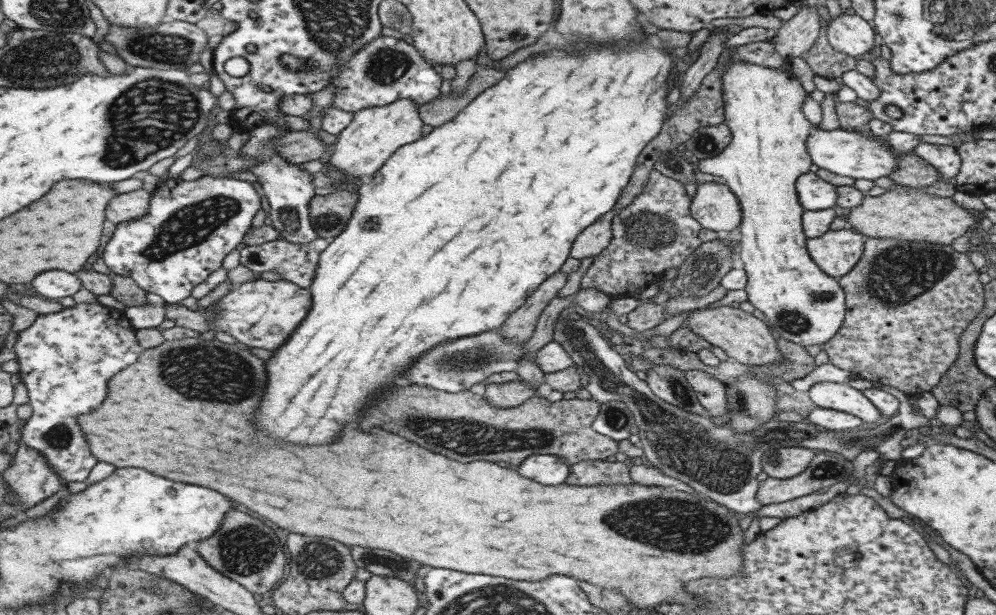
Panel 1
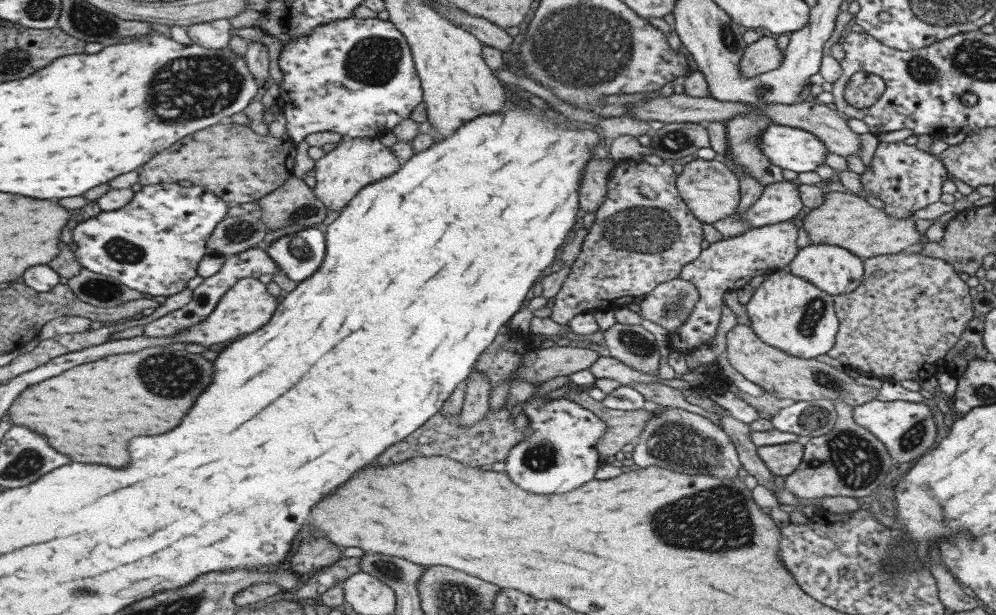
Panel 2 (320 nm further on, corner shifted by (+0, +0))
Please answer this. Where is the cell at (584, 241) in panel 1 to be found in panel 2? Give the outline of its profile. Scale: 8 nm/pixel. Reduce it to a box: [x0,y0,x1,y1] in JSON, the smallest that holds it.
[577,158,615,214]

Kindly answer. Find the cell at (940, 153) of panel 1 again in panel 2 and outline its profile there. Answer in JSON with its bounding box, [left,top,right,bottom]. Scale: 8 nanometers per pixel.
[859,141,945,219]

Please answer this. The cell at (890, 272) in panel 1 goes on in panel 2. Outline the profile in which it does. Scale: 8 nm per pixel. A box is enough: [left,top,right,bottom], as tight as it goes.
[827,252,972,383]

